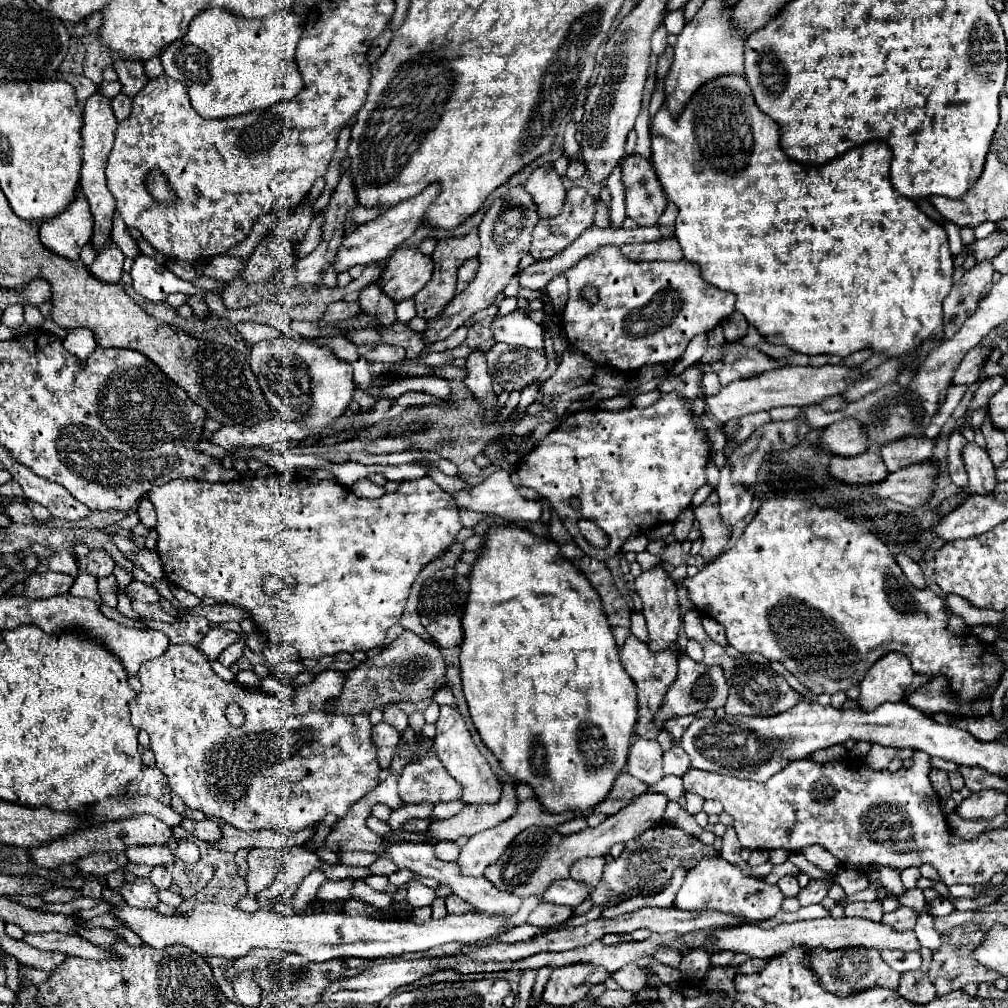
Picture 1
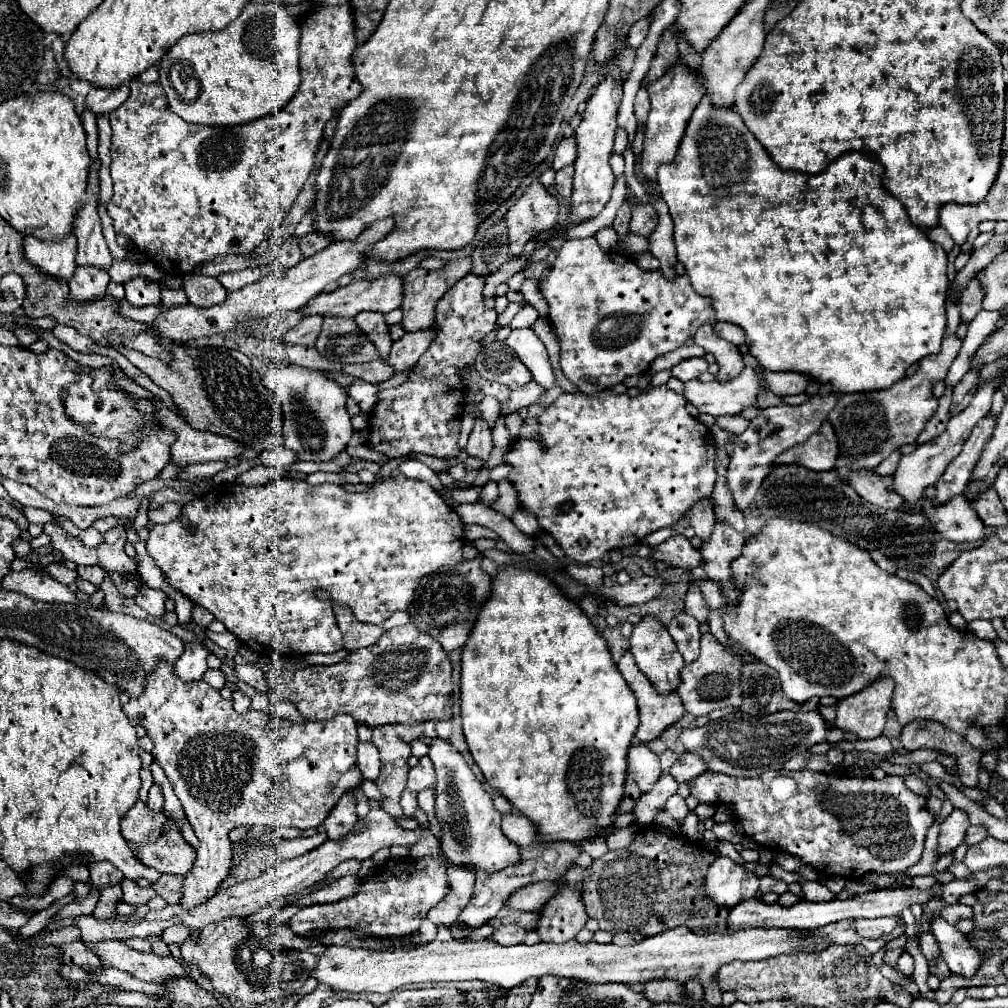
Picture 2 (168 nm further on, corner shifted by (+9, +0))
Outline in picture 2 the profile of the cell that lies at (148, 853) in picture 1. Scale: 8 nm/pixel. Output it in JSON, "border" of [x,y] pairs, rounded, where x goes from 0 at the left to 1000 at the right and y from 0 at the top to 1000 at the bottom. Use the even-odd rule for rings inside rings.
{"border":[[[167,814],[161,822],[159,834],[139,840],[139,852],[143,858],[153,860],[157,866],[185,870],[194,854],[194,844],[181,830],[179,818]]]}

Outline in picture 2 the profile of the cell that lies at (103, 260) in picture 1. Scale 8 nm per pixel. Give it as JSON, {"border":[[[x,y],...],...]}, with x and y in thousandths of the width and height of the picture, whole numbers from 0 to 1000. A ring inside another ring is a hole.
{"border":[[[75,265],[73,275],[67,279],[67,297],[77,301],[101,297],[105,293],[107,279],[109,275],[105,273],[105,269],[95,269],[95,265]]]}

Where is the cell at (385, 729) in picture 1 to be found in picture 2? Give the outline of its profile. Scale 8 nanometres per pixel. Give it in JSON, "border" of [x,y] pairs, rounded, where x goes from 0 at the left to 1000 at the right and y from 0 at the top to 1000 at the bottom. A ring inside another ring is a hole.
{"border":[[[355,737],[355,761],[361,773],[373,775],[377,767],[377,747],[369,737]]]}

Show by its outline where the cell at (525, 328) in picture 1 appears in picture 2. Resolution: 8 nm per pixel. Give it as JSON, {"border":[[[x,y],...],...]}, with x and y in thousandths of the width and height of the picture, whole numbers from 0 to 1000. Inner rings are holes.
{"border":[[[508,326],[502,340],[512,348],[516,358],[526,366],[530,380],[534,380],[538,386],[548,386],[552,382],[542,344],[530,332],[528,326]]]}

